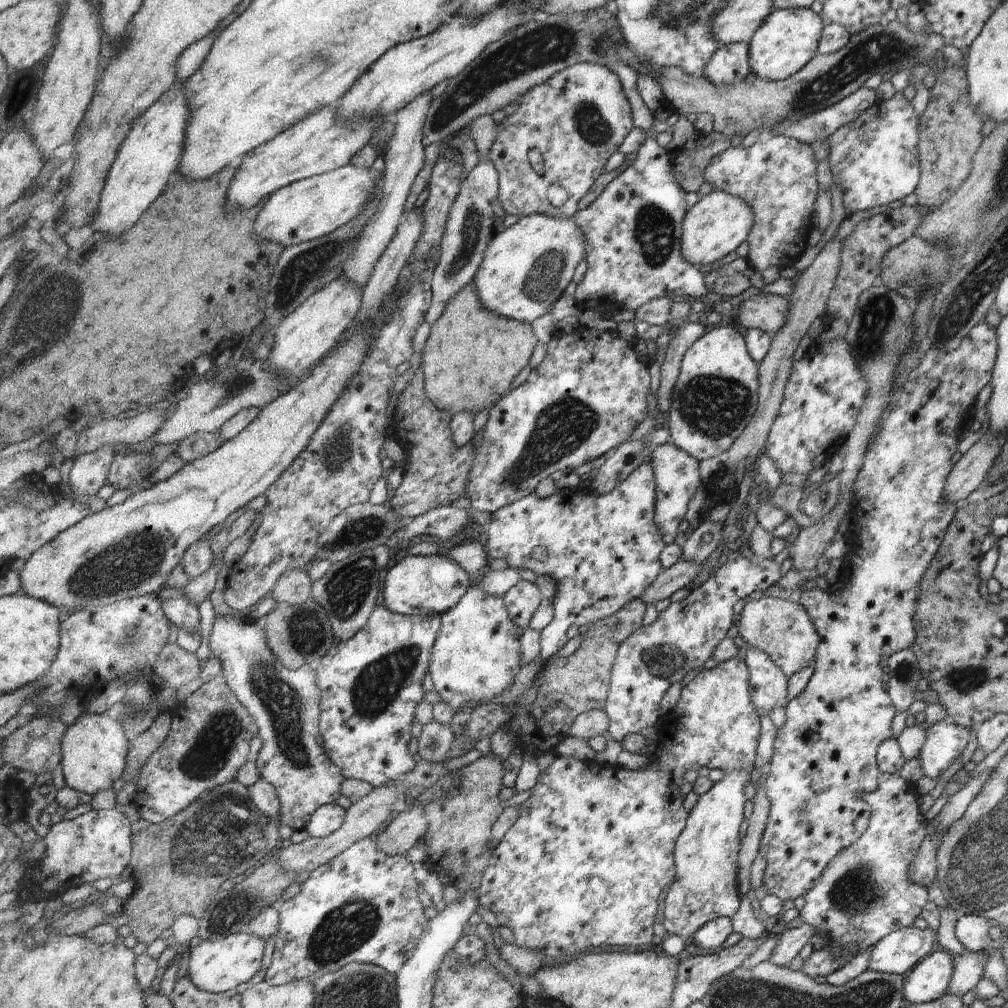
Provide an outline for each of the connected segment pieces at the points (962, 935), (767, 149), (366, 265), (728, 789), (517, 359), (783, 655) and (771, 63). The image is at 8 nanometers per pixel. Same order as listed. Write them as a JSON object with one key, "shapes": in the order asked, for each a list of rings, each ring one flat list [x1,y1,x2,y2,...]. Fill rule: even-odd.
{"shapes":[[[959,915,954,926,955,938,969,951,999,949,1001,942,993,942,987,935,992,923,982,916]],[[774,135,766,142,757,141,748,147,743,147,741,144,728,148,709,159,705,167,705,182,711,186,713,191,727,192,731,196,746,201,752,209,752,228,748,232,748,238,745,239,748,244,745,259,750,268,763,272,765,268,775,266,781,270,789,267,805,250,806,238,814,226,811,218,818,189,815,179,817,162,812,150,812,146,800,143,798,140,783,135]],[[427,91,417,97,408,107,402,108,395,114,396,131,387,152,384,153,385,171,382,174,384,188,382,201,373,220,368,222,363,234,358,239,358,245,354,253,341,265,343,272,339,277,351,279,362,289,369,282,381,255,384,254,388,244,392,242,393,237,397,234,403,221,405,202,411,194,413,182,425,166,424,126,434,100,435,98,431,96,431,92]],[[743,771,727,772,722,779,713,783,705,794,699,798,693,807,688,818,685,830,681,833,676,842,674,857,676,860,676,879,668,890,664,904,664,915,662,926,667,935,679,936,682,941,692,941,693,936,705,924,713,919,727,917,730,919,738,909,739,898,737,898,737,885,735,866,737,860,737,840,739,840,739,822,743,820,741,810,743,802,746,801,743,796,743,786,747,784,747,774]],[[474,282,468,284,453,300,448,302,446,311,432,325,431,335,422,351,422,366,425,375,426,392,440,409,453,414,477,413,485,408,495,407,513,390,513,380,531,362,533,350,537,346,537,336,529,323,501,317,481,304]],[[765,596,749,599,737,619,736,626,742,640,766,653,787,679,813,664,819,635,797,600]],[[810,9,771,11,748,42,748,68,764,81,782,81,815,56,825,21]]]}

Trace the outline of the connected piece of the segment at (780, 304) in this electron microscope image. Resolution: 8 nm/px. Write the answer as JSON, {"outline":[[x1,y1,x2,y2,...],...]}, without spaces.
{"outline":[[759,292,751,300,744,298,738,306,735,321,743,328,777,334,787,320,788,297]]}

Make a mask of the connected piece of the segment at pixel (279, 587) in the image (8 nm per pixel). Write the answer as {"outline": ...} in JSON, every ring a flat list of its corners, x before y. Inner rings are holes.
{"outline":[[308,569,292,570,278,581,271,597,277,604,302,605,312,598,313,583]]}

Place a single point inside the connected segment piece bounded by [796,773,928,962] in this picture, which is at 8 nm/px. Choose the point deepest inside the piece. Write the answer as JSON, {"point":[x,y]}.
{"point":[866,892]}

